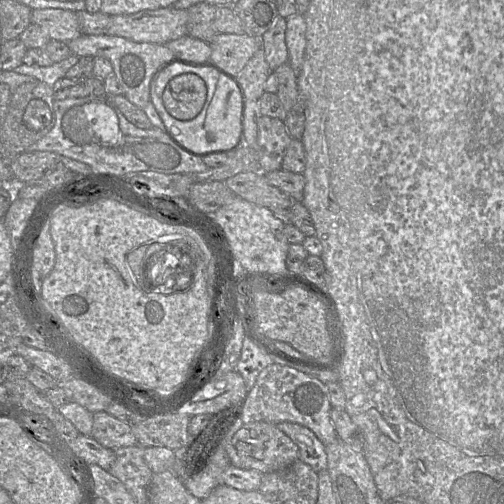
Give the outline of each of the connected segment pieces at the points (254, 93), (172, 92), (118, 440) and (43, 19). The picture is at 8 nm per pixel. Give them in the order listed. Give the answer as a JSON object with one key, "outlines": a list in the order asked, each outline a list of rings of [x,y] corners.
{"outlines":[[[[259,48],[240,73],[235,76],[245,101],[259,100],[265,92],[265,83],[272,73],[263,48]]],[[[183,73],[168,82],[162,98],[172,117],[189,121],[201,112],[207,98],[207,86],[200,76]]],[[[105,411],[93,413],[91,436],[111,450],[137,445],[131,426]]],[[[58,8],[33,9],[31,23],[46,28],[50,40],[69,42],[82,35],[77,12]]]]}

